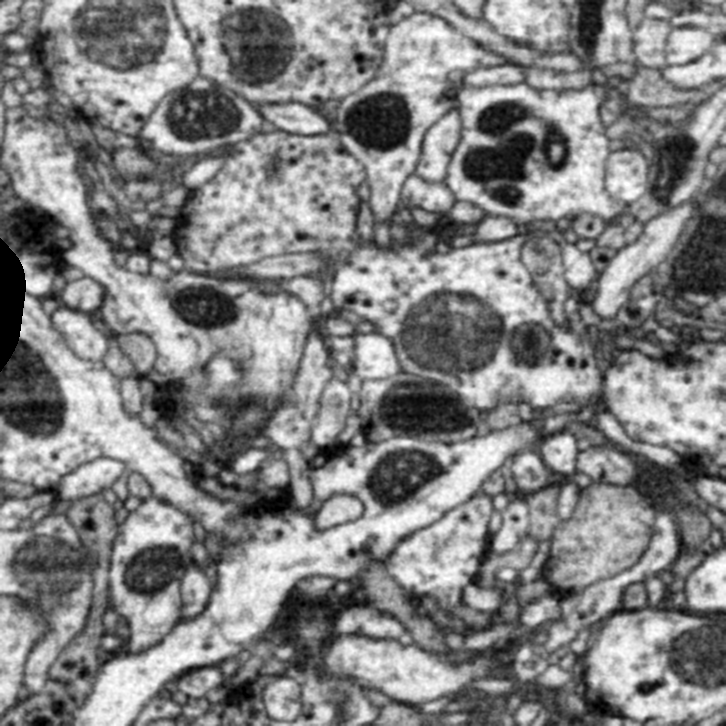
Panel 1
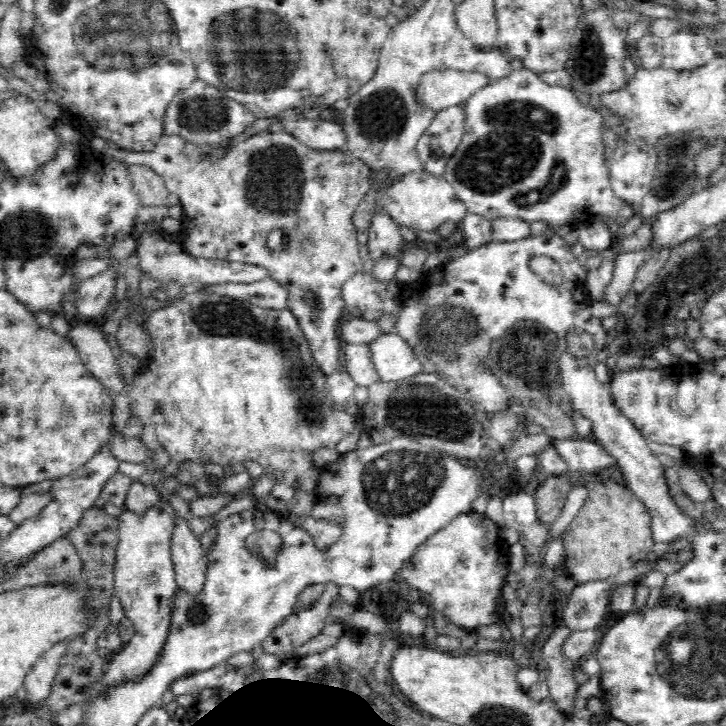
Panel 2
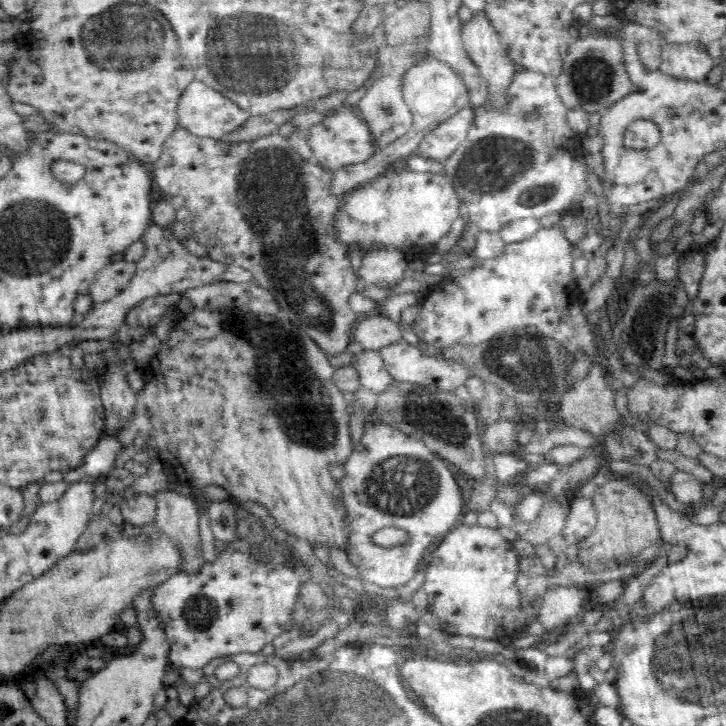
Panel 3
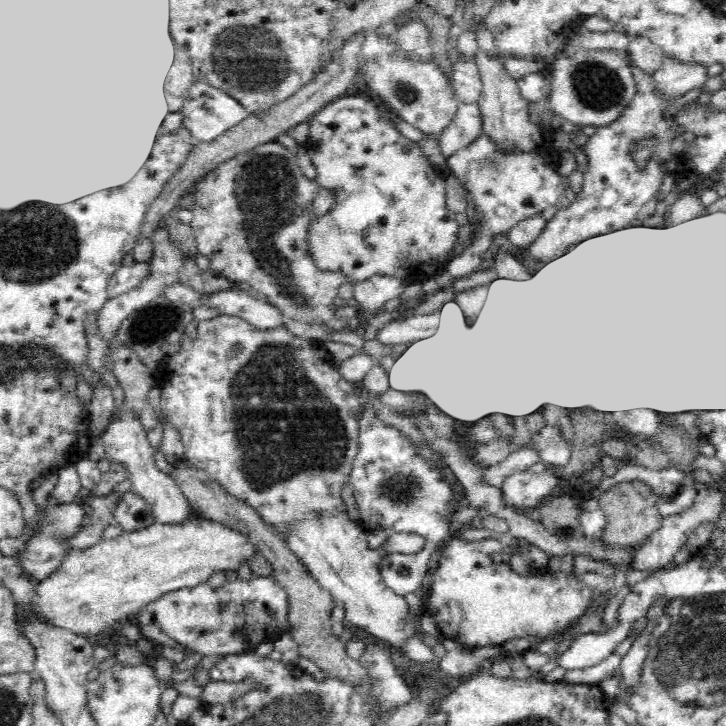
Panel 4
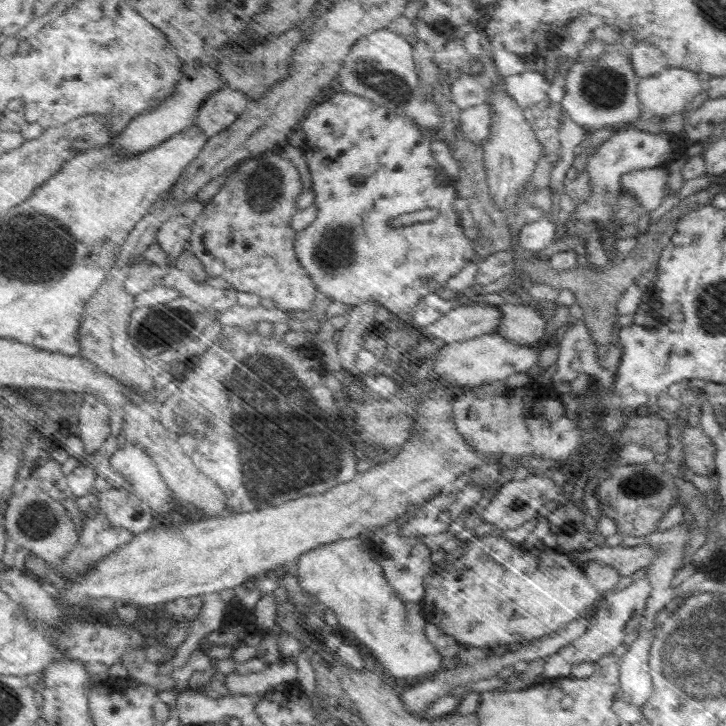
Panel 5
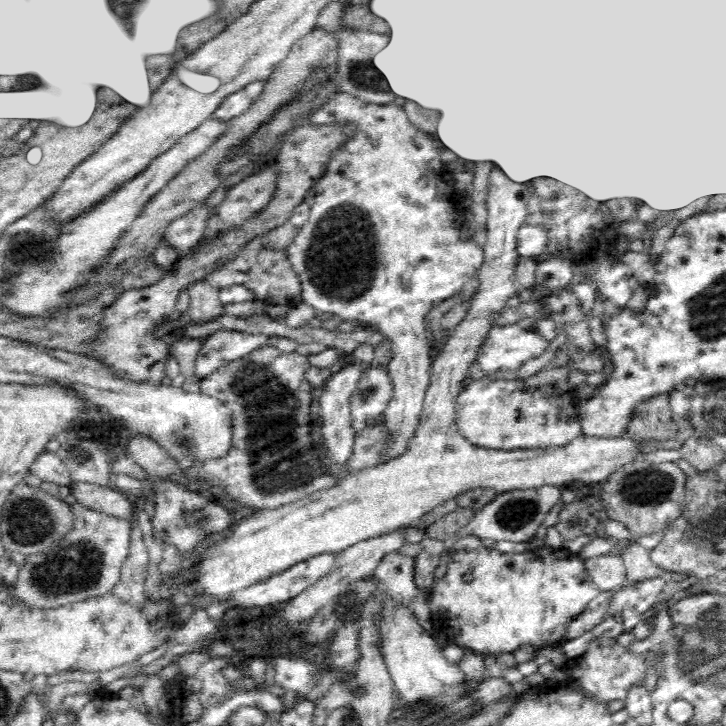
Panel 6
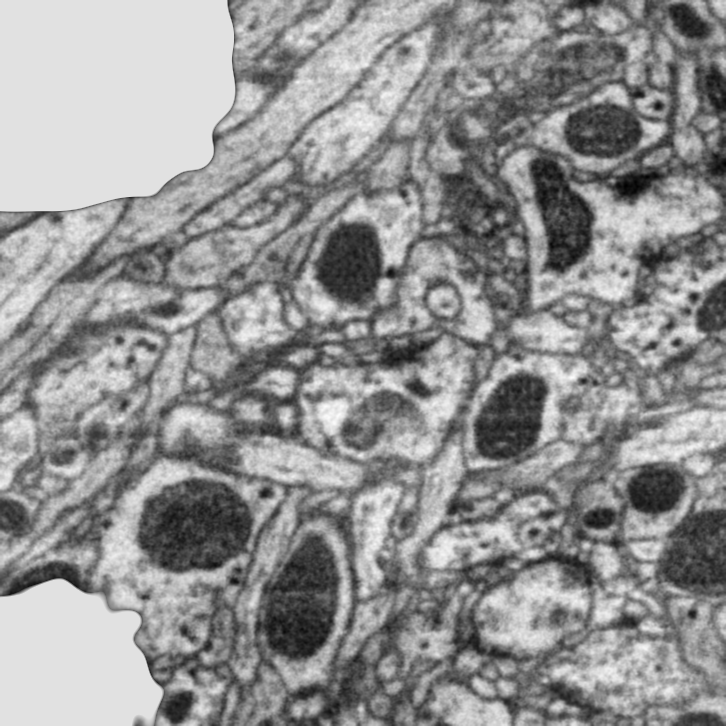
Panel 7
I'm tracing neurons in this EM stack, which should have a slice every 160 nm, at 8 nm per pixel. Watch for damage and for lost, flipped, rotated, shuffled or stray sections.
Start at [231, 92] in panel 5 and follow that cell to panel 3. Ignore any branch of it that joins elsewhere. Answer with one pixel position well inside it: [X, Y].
[206, 113]

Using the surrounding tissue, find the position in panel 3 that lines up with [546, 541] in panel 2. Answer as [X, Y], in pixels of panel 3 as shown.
[546, 541]

